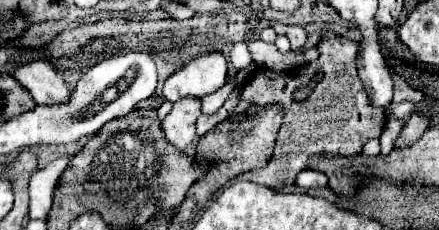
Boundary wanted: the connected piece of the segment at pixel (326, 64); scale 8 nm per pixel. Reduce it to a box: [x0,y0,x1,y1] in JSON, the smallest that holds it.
[240,40,386,188]

